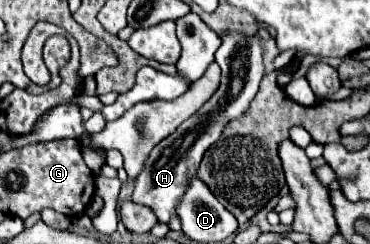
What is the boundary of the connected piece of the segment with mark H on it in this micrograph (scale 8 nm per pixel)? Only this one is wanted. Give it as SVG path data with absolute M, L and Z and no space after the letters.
M224 31L220 37L222 45L216 51L216 63L222 69L222 83L218 91L210 97L206 105L202 105L198 113L194 113L194 117L186 119L170 137L162 139L162 143L158 143L150 151L140 175L136 177L132 201L136 205L152 209L152 213L160 223L170 221L170 217L174 215L174 203L178 203L178 197L182 197L186 181L190 181L190 177L196 175L198 161L202 161L202 153L214 141L218 141L222 129L230 119L240 117L248 109L250 99L254 97L254 93L258 93L258 85L266 73L262 63L262 45L256 35L248 37L244 33Z

